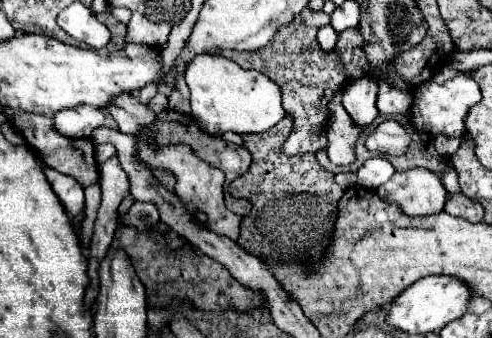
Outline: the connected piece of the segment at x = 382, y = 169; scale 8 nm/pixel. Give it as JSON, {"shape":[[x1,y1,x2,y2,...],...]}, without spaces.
{"shape":[[369,158,363,162,363,166,357,170,359,174,359,184,369,188,369,190,375,190,377,186,385,184,393,174,395,174,395,168,389,160,385,158]]}

